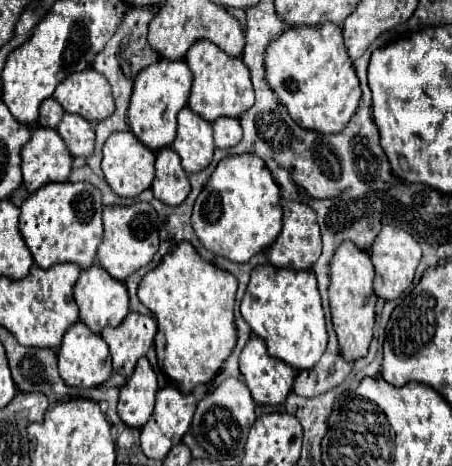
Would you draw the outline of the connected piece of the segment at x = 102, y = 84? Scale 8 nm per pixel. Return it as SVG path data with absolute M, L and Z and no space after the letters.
M94 67L68 75L54 91L54 99L66 113L76 113L88 121L104 121L114 113L112 89Z

